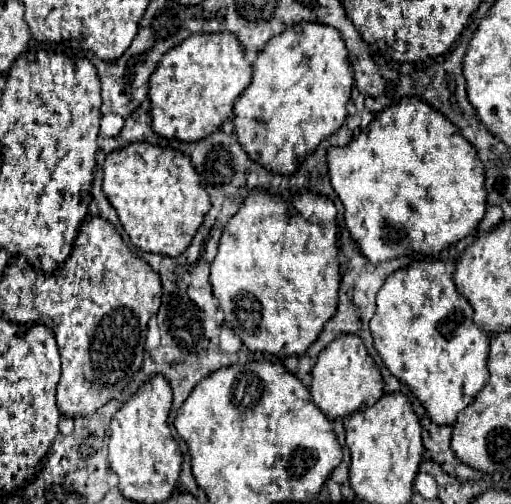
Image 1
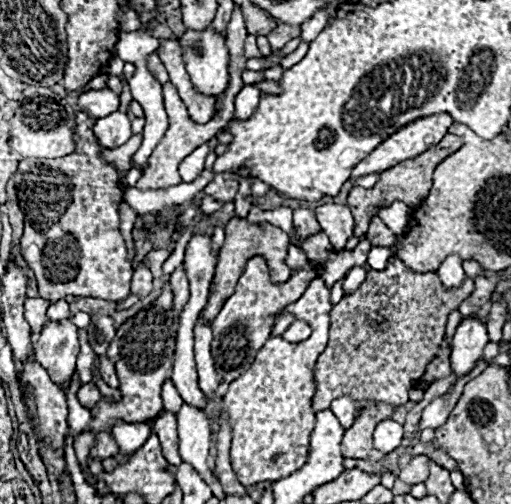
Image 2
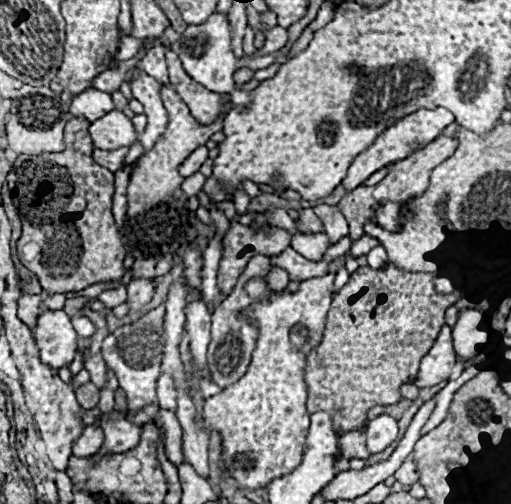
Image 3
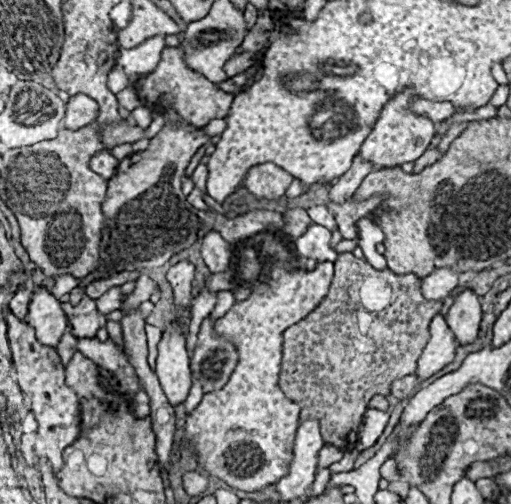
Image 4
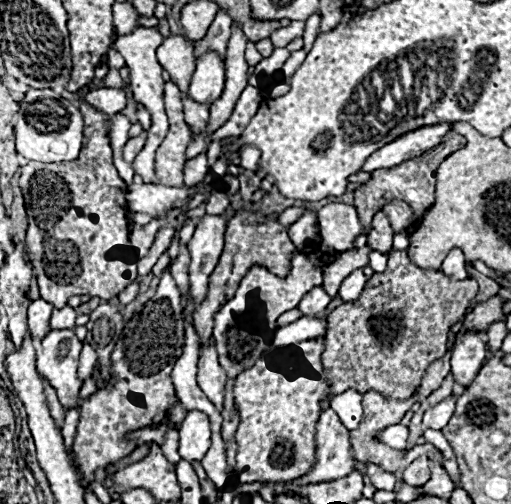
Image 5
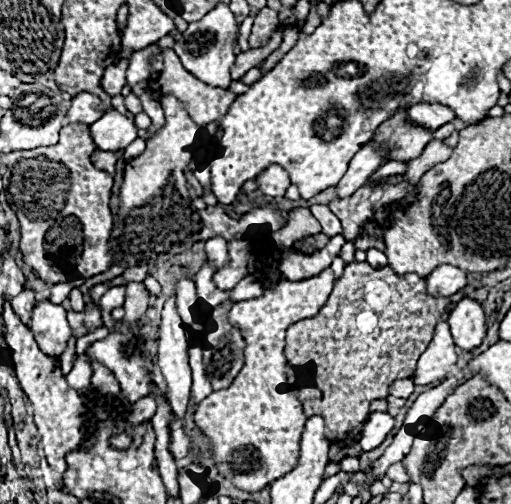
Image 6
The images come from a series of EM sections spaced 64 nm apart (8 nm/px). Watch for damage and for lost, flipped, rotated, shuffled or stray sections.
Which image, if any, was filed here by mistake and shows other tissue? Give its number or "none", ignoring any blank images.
1

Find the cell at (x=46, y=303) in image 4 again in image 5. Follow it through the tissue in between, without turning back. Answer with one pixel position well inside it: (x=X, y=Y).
(x=57, y=360)

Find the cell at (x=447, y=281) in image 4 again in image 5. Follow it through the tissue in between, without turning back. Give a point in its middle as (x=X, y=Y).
(x=455, y=266)

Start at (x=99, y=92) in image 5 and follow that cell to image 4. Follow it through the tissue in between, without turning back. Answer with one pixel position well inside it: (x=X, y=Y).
(x=81, y=110)

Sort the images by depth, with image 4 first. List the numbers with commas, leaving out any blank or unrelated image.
4, 6, 3, 2, 5

